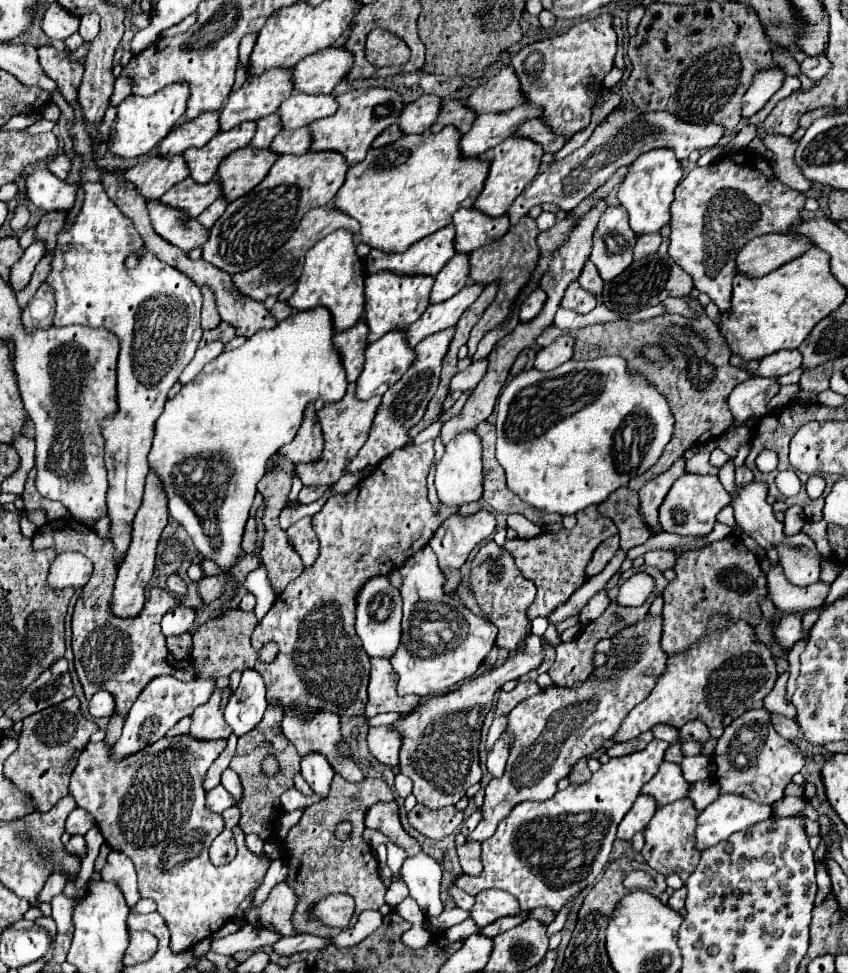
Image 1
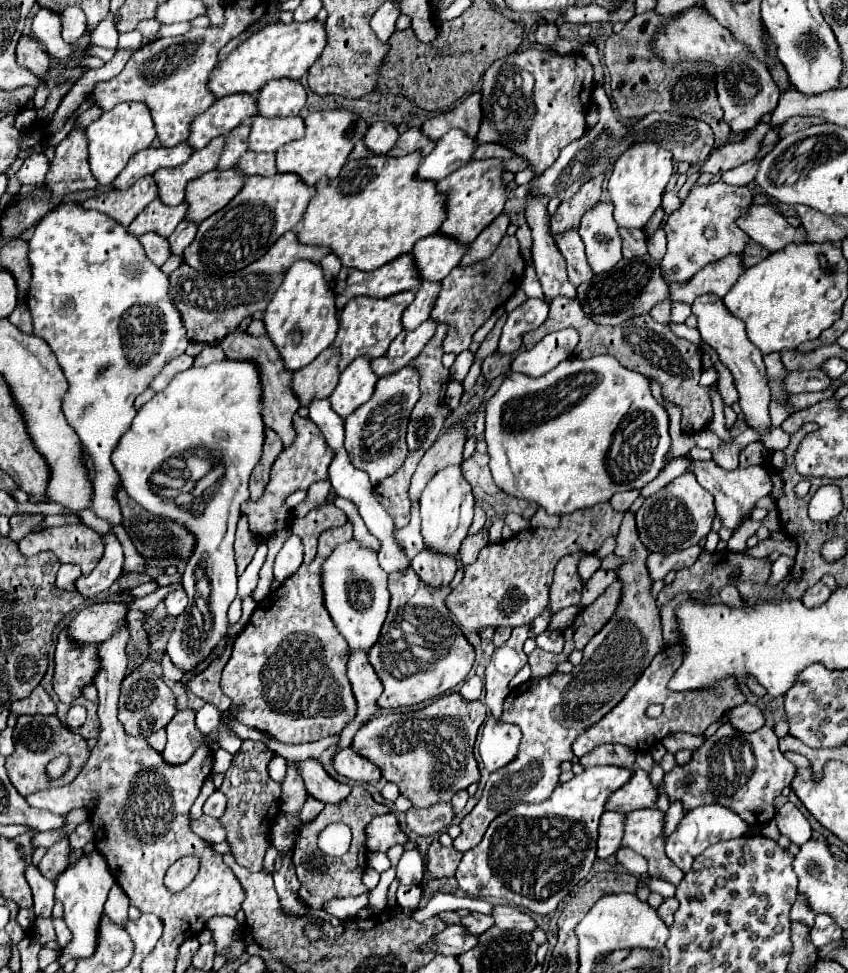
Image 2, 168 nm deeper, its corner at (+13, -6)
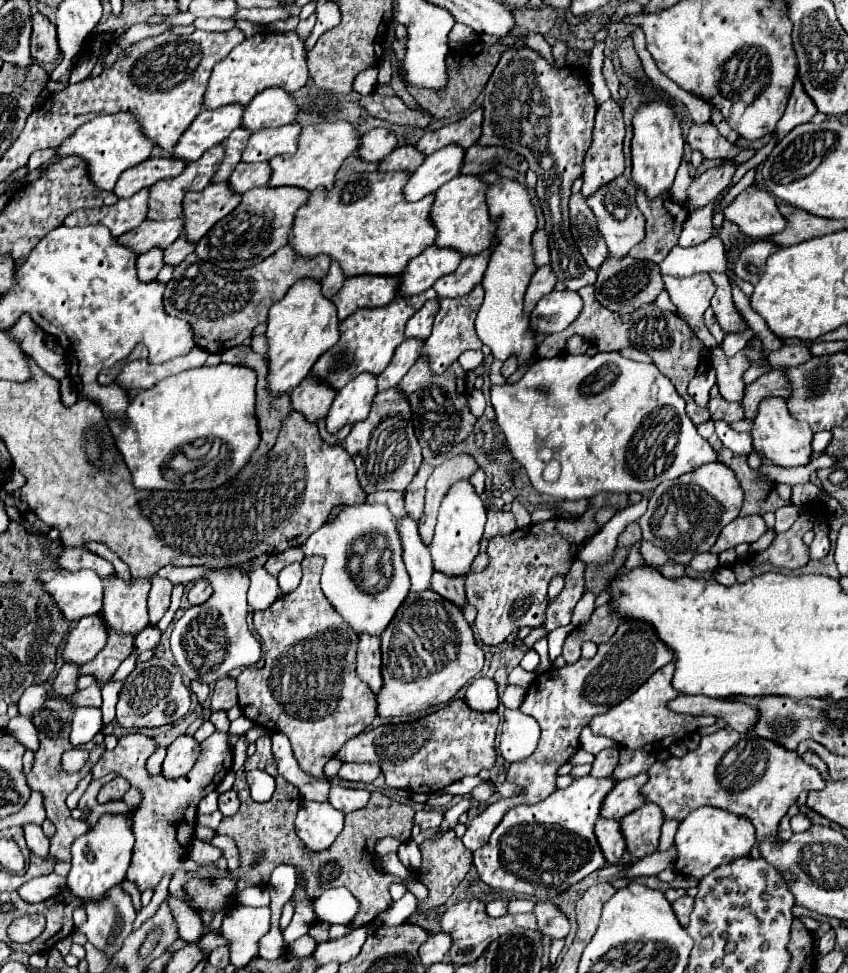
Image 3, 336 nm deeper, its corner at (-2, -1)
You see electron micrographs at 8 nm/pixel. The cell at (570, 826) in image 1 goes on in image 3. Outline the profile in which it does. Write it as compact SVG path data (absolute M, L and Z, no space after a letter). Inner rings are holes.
M577 778L565 790L555 790L537 804L519 804L507 810L489 842L473 852L479 878L491 888L517 892L535 900L551 900L575 882L605 866L593 834L601 802L615 786L613 778Z

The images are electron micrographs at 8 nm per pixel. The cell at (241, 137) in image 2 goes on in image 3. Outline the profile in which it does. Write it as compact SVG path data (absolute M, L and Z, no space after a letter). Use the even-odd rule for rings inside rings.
M237 128L229 134L229 138L223 142L223 148L225 148L225 156L223 156L223 162L219 164L215 176L211 182L223 182L229 178L229 174L233 172L233 168L239 164L241 160L241 152L249 140L251 132L245 130L245 128Z

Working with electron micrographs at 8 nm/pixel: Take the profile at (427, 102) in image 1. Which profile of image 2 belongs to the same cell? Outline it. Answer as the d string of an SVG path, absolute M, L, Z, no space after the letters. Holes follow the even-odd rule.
M374 123L370 125L368 129L368 135L364 139L364 143L368 145L368 149L372 153L378 153L378 155L386 155L390 151L392 145L396 145L396 141L400 139L400 131L396 129L394 123Z

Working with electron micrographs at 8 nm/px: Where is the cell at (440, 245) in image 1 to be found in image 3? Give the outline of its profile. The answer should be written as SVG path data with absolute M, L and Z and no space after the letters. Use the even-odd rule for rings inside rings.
M353 276L347 278L341 290L331 298L337 308L337 318L343 322L359 308L387 306L397 296L395 276Z

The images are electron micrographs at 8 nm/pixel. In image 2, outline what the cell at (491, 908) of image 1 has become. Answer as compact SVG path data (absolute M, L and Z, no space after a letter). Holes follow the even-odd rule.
M496 905L492 911L492 917L494 917L494 925L500 929L518 929L518 931L530 933L536 927L534 919L528 913L512 905Z

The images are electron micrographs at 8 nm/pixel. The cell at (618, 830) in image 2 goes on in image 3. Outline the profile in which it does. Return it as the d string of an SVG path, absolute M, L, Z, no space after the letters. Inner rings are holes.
M599 818L599 822L595 822L595 838L599 838L599 848L603 850L605 862L617 864L625 852L625 838L619 830L619 822Z

